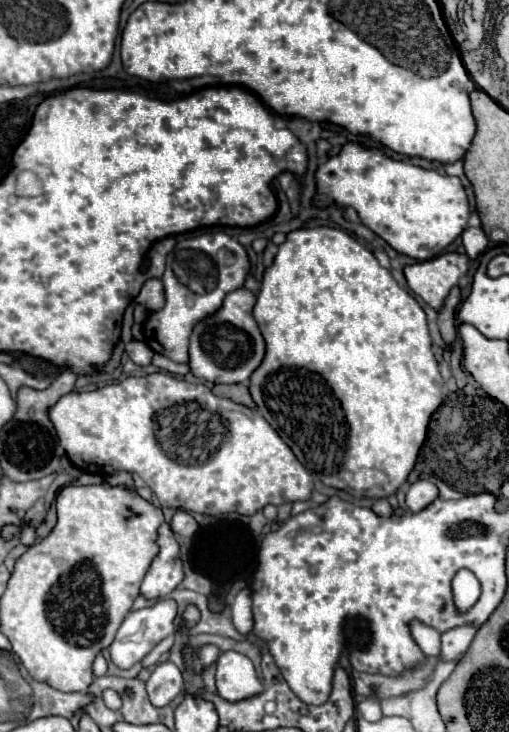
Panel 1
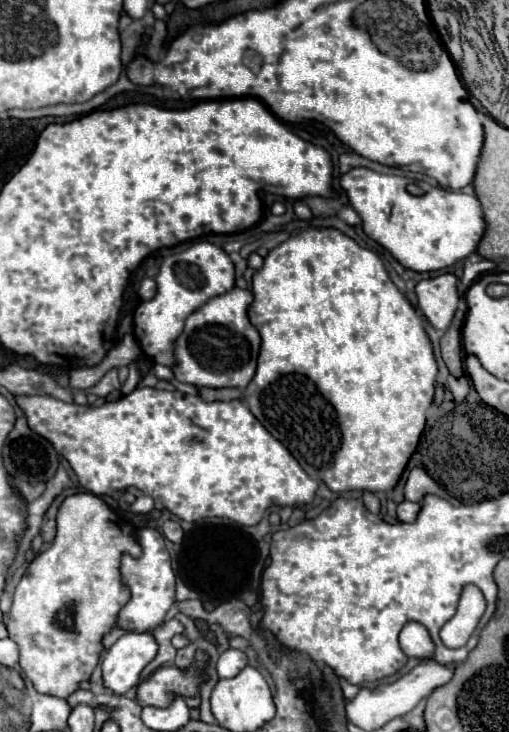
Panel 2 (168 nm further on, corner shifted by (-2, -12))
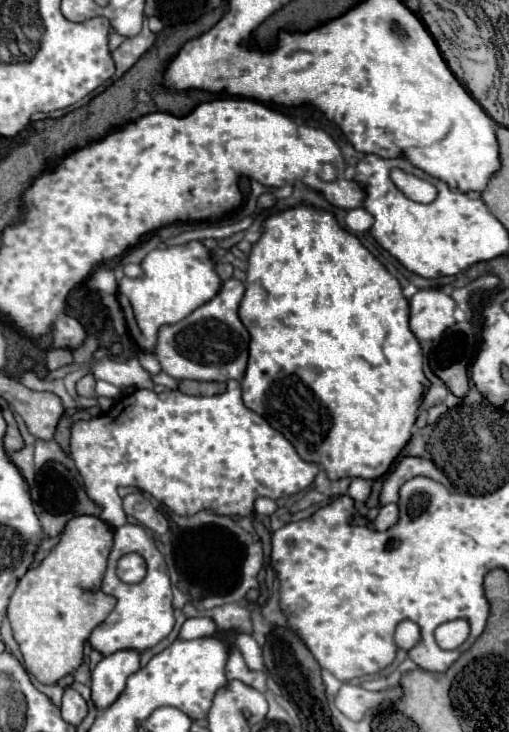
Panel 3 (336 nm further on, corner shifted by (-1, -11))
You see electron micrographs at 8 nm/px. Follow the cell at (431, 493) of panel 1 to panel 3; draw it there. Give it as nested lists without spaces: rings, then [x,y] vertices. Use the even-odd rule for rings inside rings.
[[[390,503],[390,505],[384,505],[384,507],[380,509],[378,517],[374,519],[374,523],[372,523],[370,527],[376,529],[376,531],[386,531],[386,529],[392,527],[396,521],[398,521],[398,507],[396,507],[394,503]]]

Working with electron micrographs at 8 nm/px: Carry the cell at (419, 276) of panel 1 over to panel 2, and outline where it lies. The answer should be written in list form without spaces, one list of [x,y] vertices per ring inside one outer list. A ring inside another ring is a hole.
[[[441,274],[437,278],[421,280],[415,286],[415,294],[419,300],[419,308],[425,318],[437,328],[445,330],[453,314],[457,310],[459,294],[457,294],[457,276],[455,274]]]

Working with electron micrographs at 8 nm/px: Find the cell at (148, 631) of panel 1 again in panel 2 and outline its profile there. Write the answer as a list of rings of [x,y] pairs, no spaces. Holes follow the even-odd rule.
[[[127,632],[103,654],[103,680],[115,694],[137,686],[141,670],[157,656],[157,640],[151,632]]]

